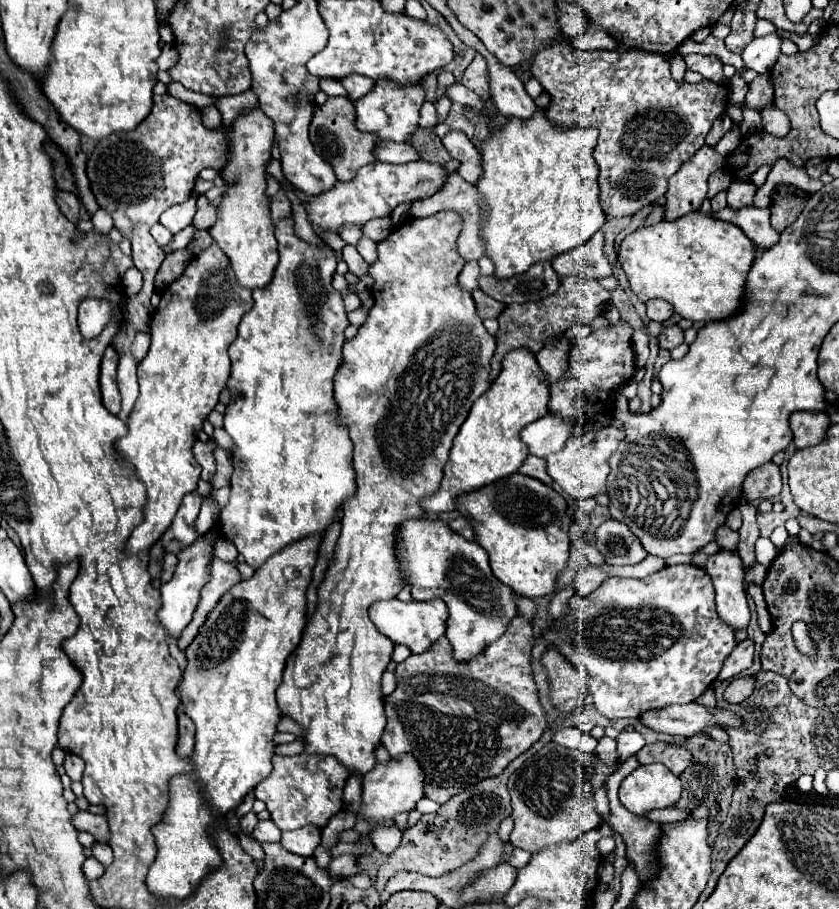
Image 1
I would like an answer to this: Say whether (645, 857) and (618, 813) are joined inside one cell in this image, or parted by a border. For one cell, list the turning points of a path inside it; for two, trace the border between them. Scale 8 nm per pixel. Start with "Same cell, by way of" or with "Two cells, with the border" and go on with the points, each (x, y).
Same cell, by way of (648, 854)

